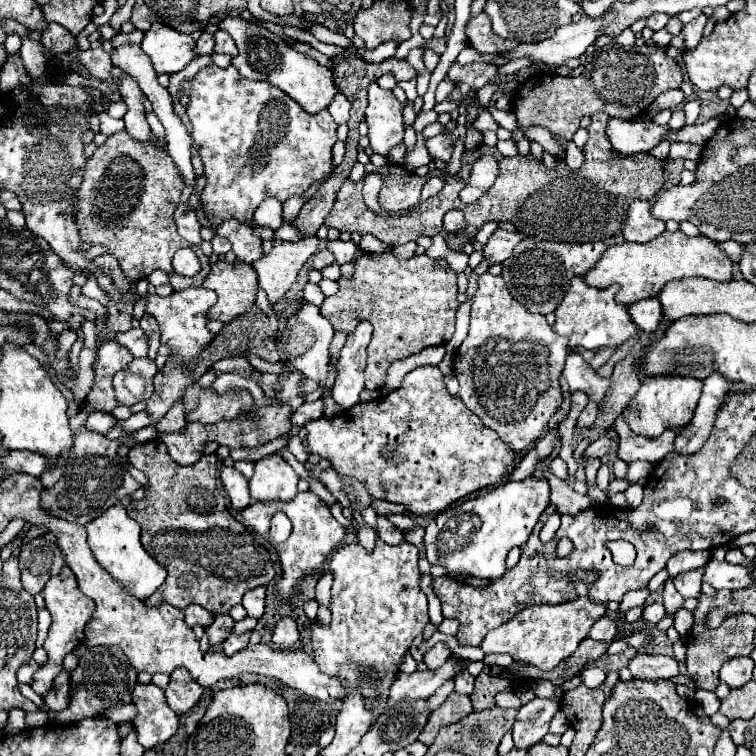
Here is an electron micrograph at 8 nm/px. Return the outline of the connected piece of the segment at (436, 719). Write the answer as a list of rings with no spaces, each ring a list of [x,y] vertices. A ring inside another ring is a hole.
[[[450,693],[450,697],[430,715],[430,719],[428,719],[424,731],[420,733],[418,741],[422,741],[424,745],[430,745],[440,727],[456,723],[456,721],[460,721],[462,717],[466,717],[470,713],[474,713],[470,697],[468,695],[460,695],[460,693]]]

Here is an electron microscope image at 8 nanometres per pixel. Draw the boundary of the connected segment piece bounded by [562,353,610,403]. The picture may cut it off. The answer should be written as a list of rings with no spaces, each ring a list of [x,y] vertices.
[[[578,353],[568,355],[562,375],[564,375],[568,387],[582,389],[596,403],[600,403],[604,399],[604,393],[610,387],[610,379],[602,379]]]

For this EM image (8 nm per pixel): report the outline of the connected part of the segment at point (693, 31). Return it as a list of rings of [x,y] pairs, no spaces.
[[[700,15],[700,17],[696,17],[692,23],[684,25],[684,29],[682,29],[684,39],[686,39],[684,49],[694,49],[694,47],[700,43],[700,39],[702,39],[702,29],[704,29],[706,21],[708,21],[708,17],[706,17],[706,15]]]

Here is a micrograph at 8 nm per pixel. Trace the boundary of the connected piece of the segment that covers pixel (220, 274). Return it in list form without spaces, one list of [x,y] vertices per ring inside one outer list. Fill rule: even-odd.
[[[236,259],[236,263],[218,261],[212,265],[212,271],[204,279],[204,287],[218,293],[218,301],[212,307],[210,319],[218,321],[232,321],[250,311],[256,303],[258,293],[258,279],[256,271],[250,263]]]

